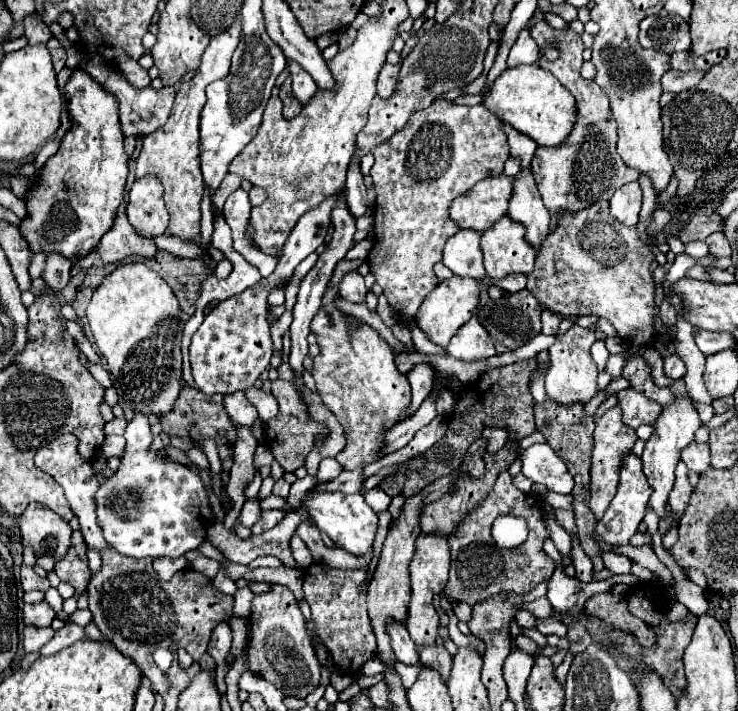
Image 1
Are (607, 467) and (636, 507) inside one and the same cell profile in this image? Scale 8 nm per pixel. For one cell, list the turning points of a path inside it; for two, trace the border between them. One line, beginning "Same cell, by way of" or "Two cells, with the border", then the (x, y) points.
Two cells, with the border (597, 522), (600, 522), (612, 499), (615, 497), (623, 456), (632, 450)

